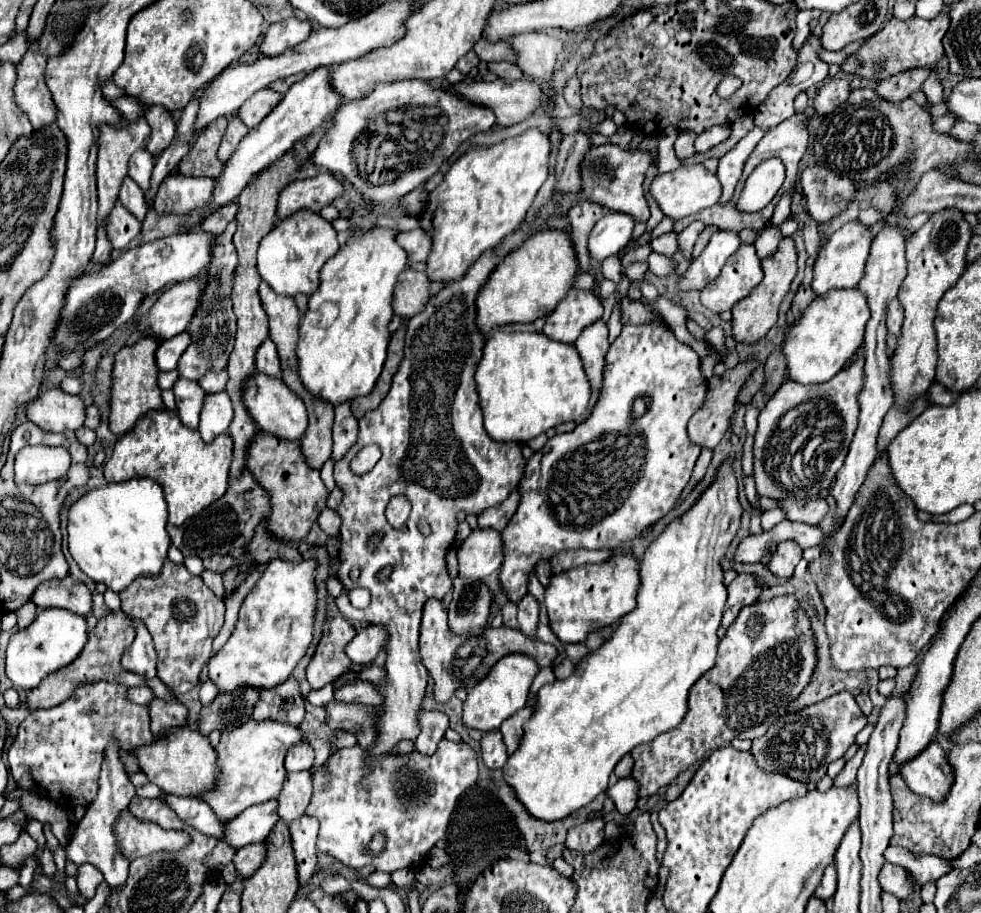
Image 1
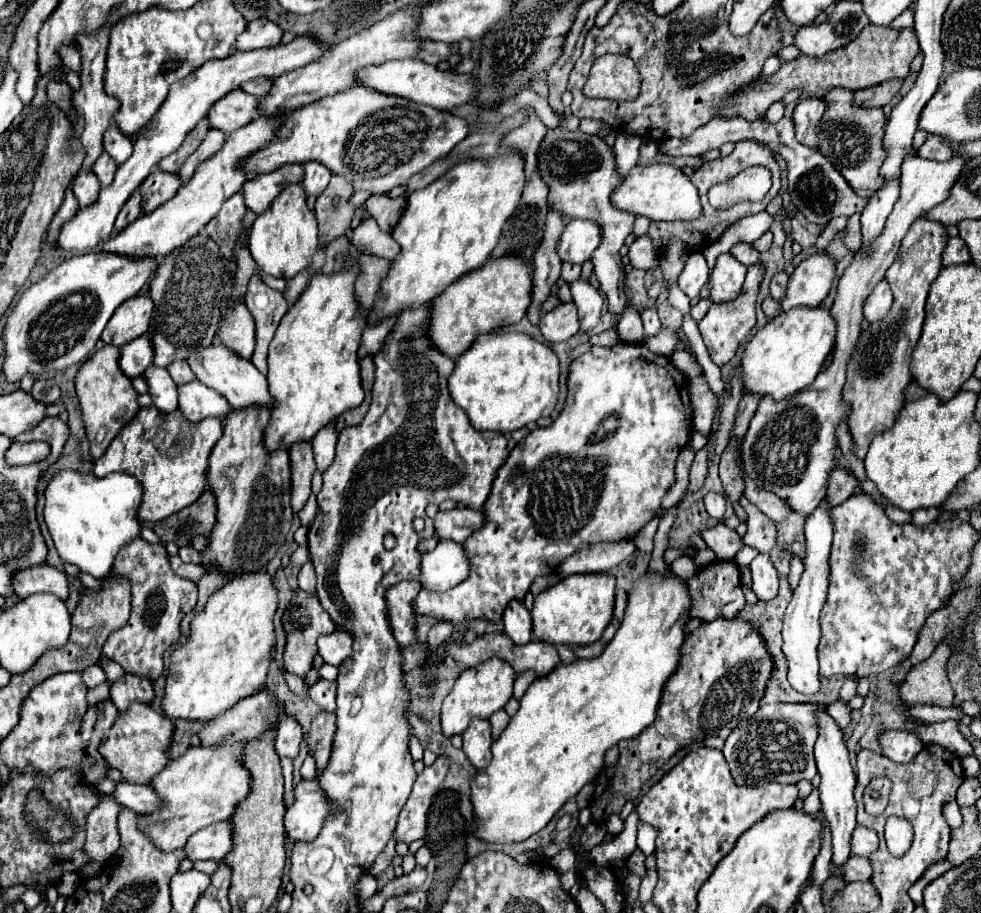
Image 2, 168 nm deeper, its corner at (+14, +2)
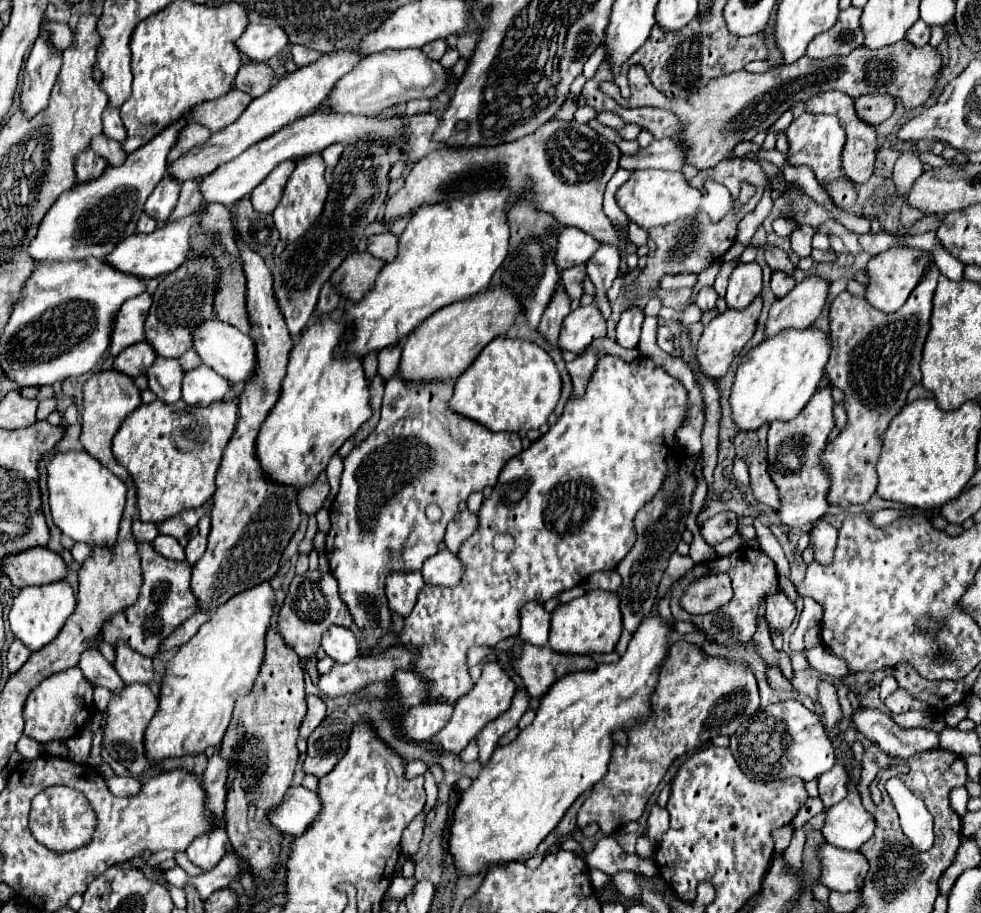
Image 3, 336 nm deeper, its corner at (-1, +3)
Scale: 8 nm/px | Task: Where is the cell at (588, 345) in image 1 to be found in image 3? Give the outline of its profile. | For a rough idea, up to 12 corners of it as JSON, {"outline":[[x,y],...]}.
{"outline":[[599,242],[587,260],[595,304],[611,316],[607,288],[619,270],[619,250]]}

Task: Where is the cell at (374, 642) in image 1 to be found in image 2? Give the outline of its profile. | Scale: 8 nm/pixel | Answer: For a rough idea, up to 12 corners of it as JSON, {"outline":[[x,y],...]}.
{"outline":[[346,631],[320,637],[318,653],[340,667],[352,655]]}

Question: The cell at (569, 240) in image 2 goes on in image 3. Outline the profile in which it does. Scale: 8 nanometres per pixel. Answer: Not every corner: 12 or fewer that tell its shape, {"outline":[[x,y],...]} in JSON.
{"outline":[[577,228],[557,236],[555,266],[583,264],[599,242]]}

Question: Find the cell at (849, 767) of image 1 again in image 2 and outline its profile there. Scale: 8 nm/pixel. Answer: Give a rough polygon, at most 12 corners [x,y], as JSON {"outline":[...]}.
{"outline":[[814,788],[803,801],[803,810],[815,813],[821,809],[819,791]]}

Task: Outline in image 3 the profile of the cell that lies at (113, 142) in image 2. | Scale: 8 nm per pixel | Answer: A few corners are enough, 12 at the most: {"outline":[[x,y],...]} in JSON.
{"outline":[[105,108],[103,132],[117,142],[125,138],[119,108]]}

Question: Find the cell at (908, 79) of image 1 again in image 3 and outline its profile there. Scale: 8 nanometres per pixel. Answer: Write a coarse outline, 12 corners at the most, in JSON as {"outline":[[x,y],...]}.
{"outline":[[861,96],[857,116],[877,126],[895,110],[891,96]]}

